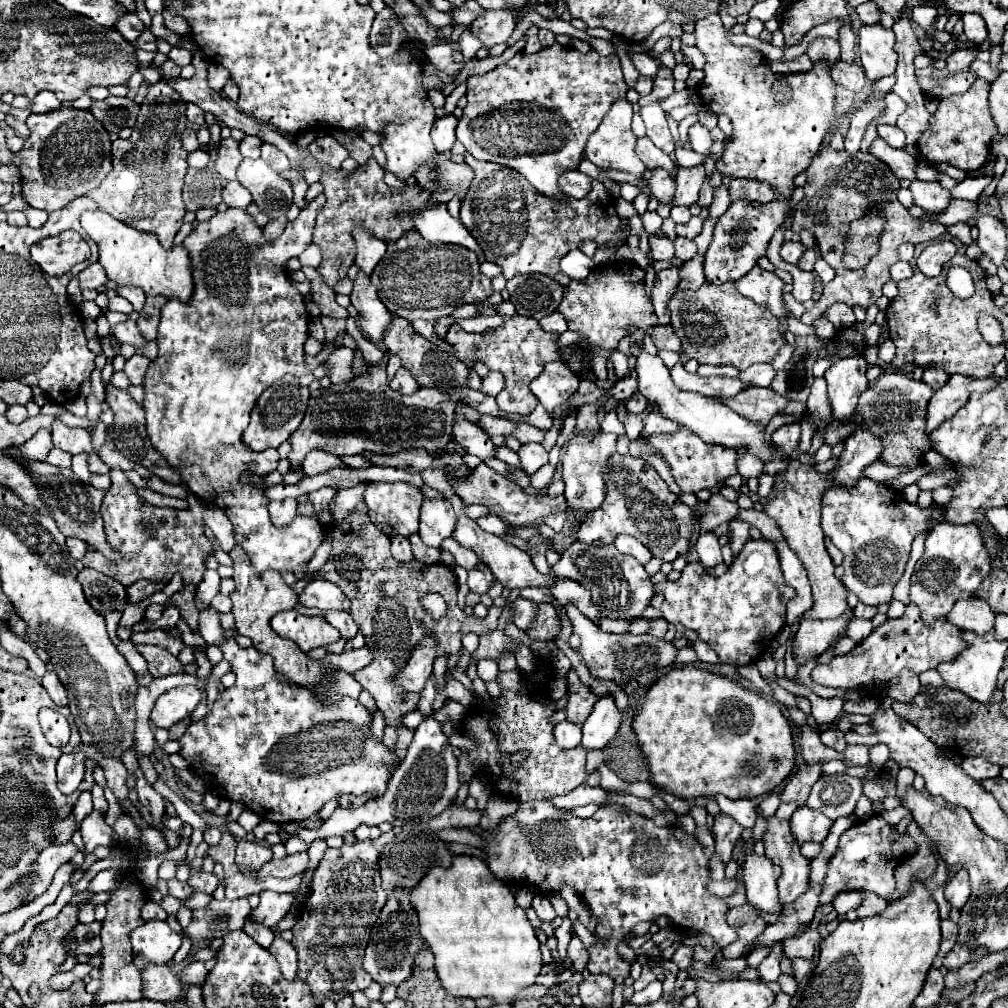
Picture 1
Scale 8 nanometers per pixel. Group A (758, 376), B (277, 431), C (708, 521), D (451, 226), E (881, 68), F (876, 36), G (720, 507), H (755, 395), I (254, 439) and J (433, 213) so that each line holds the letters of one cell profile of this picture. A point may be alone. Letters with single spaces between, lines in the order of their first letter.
A
B I
C G
D J
E F
H

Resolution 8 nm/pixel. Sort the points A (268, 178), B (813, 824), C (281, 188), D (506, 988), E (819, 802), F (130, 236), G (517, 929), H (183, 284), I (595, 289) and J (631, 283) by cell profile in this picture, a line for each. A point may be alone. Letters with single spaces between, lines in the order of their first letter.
A C
B
D G
E
F H
I J

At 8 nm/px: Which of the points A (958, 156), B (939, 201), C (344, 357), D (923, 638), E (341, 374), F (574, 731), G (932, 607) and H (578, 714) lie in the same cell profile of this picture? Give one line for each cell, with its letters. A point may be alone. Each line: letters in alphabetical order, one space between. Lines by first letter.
A
B
C E
D
F
G
H

